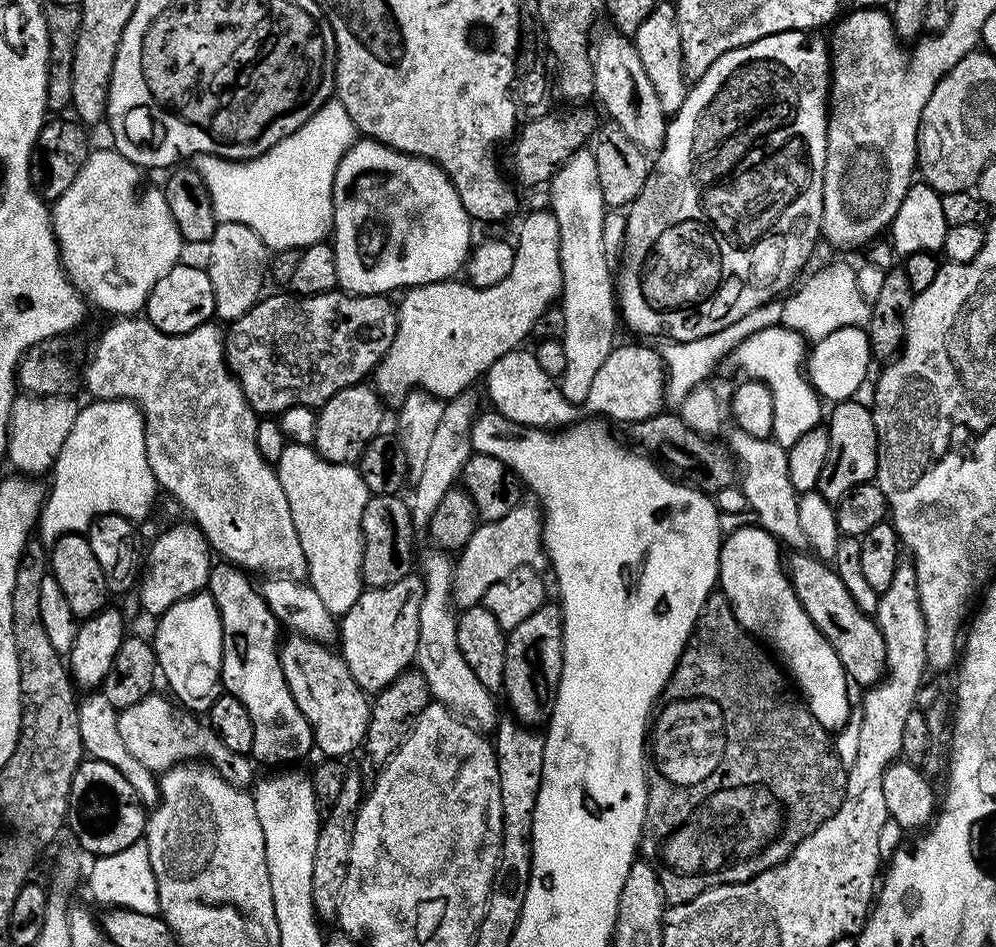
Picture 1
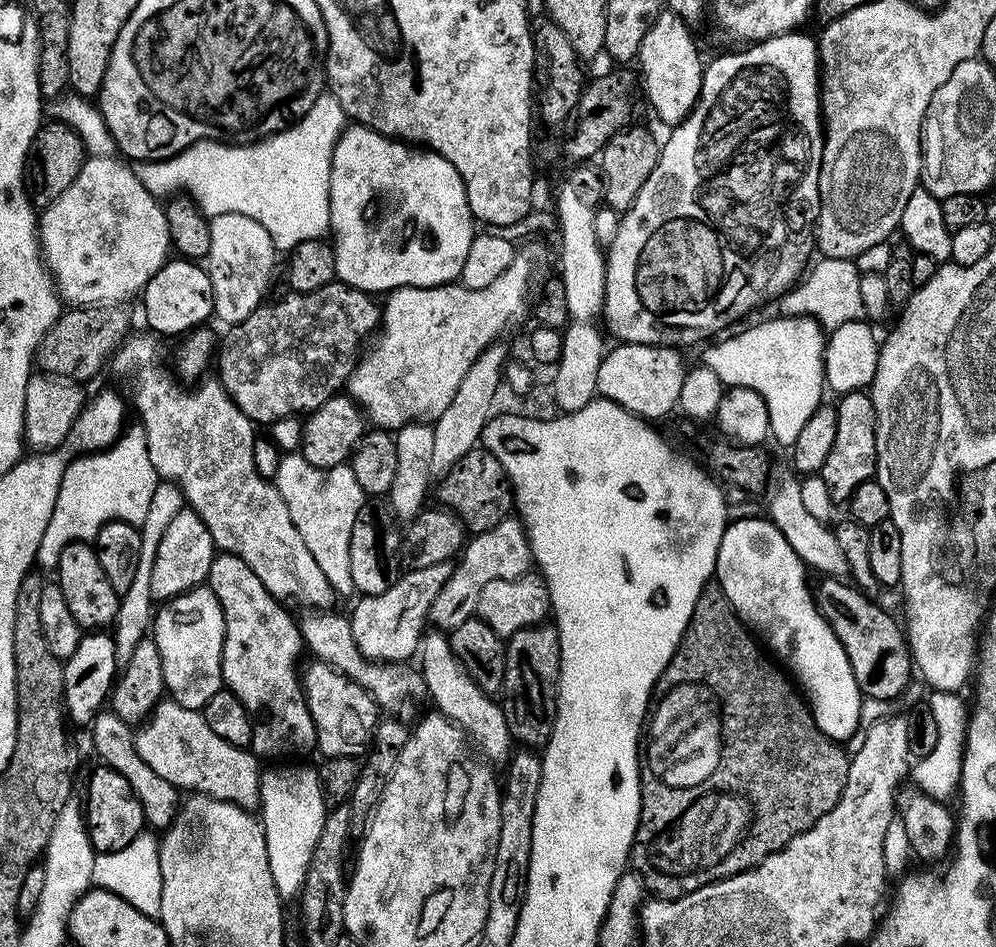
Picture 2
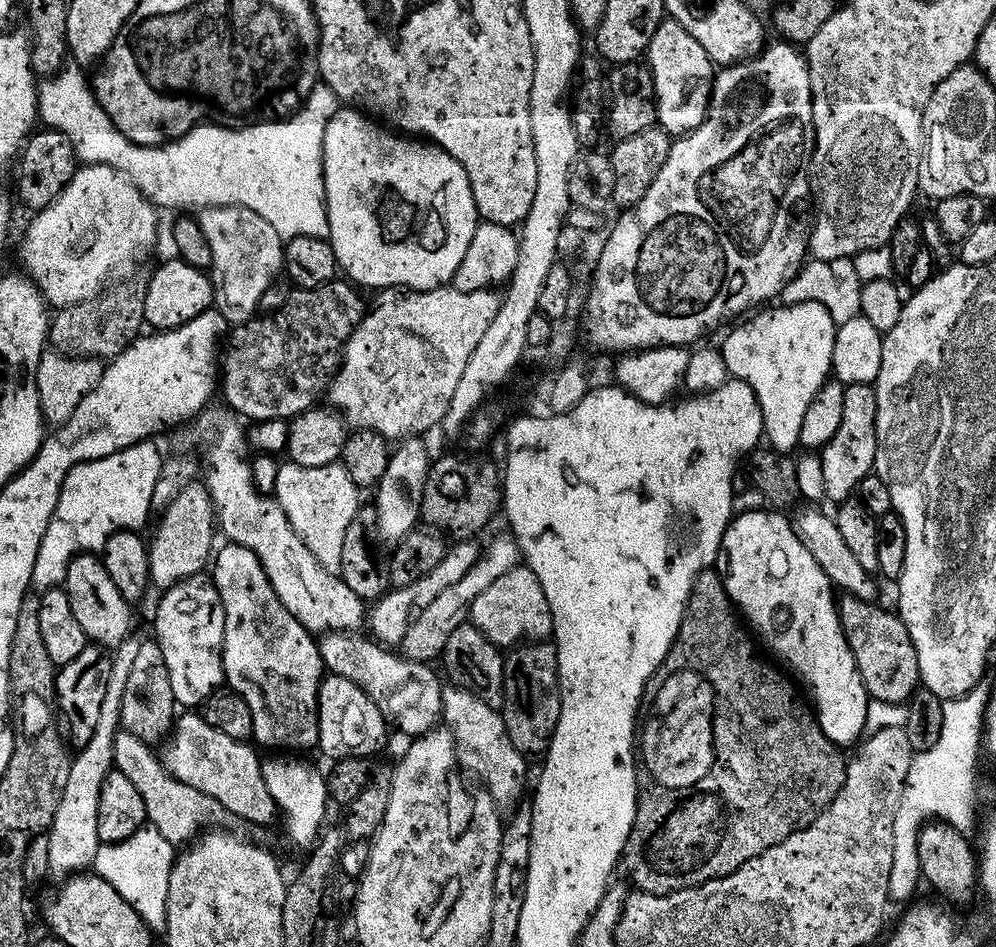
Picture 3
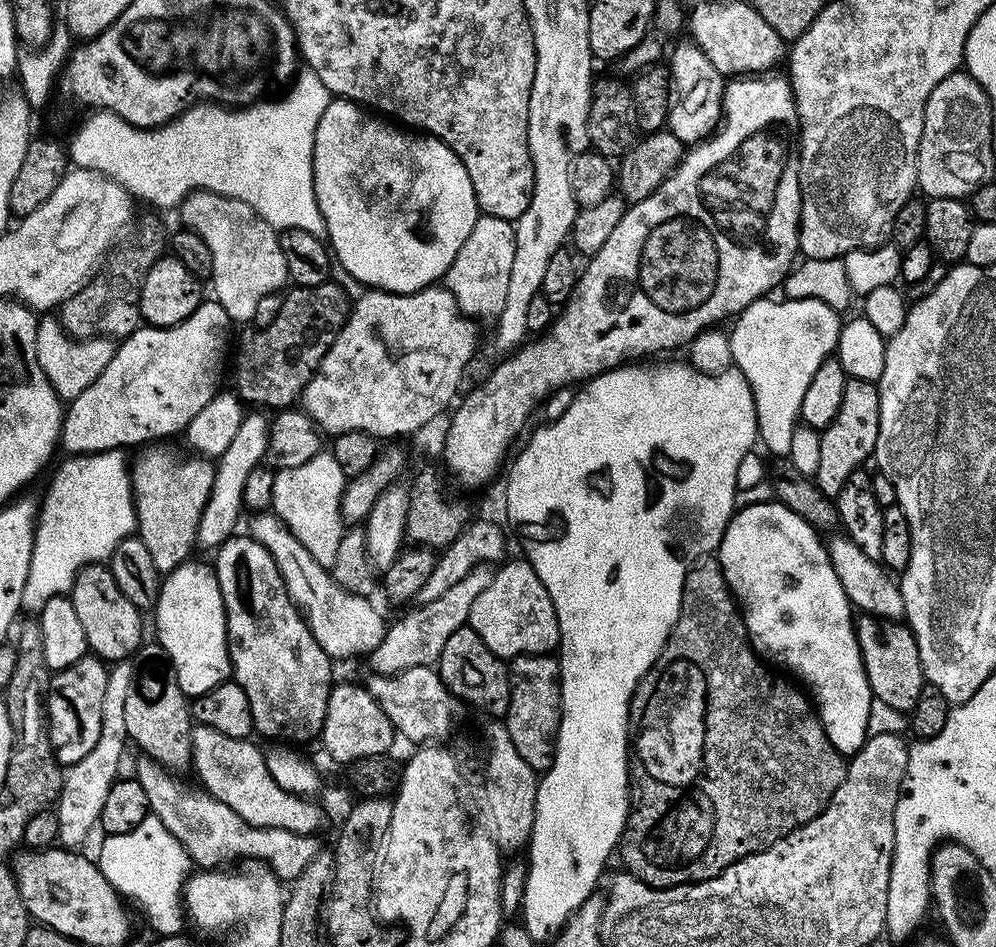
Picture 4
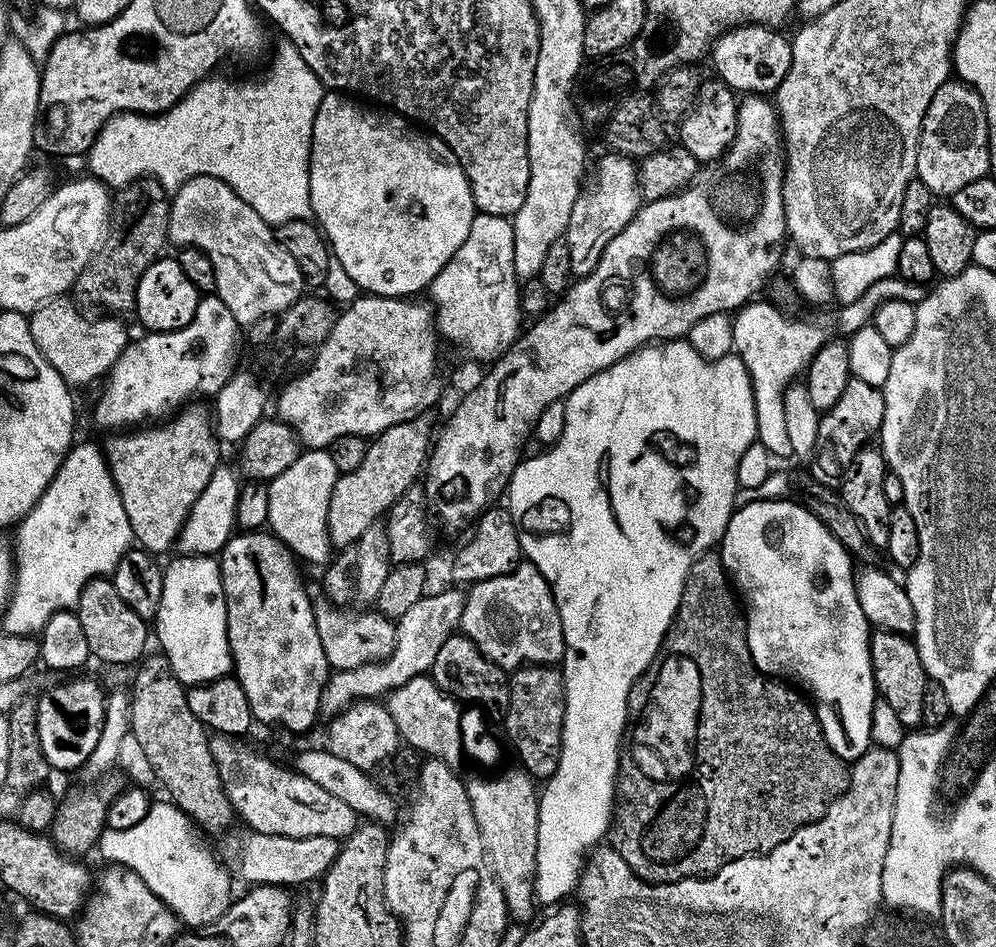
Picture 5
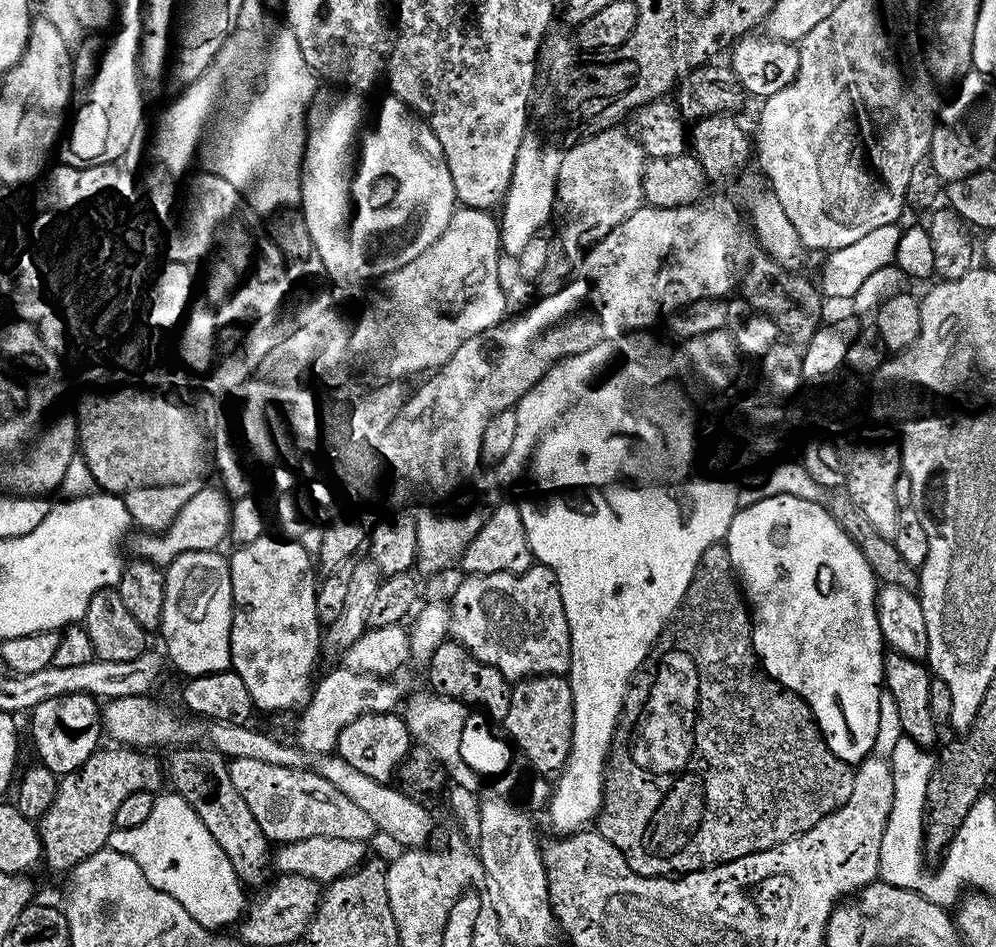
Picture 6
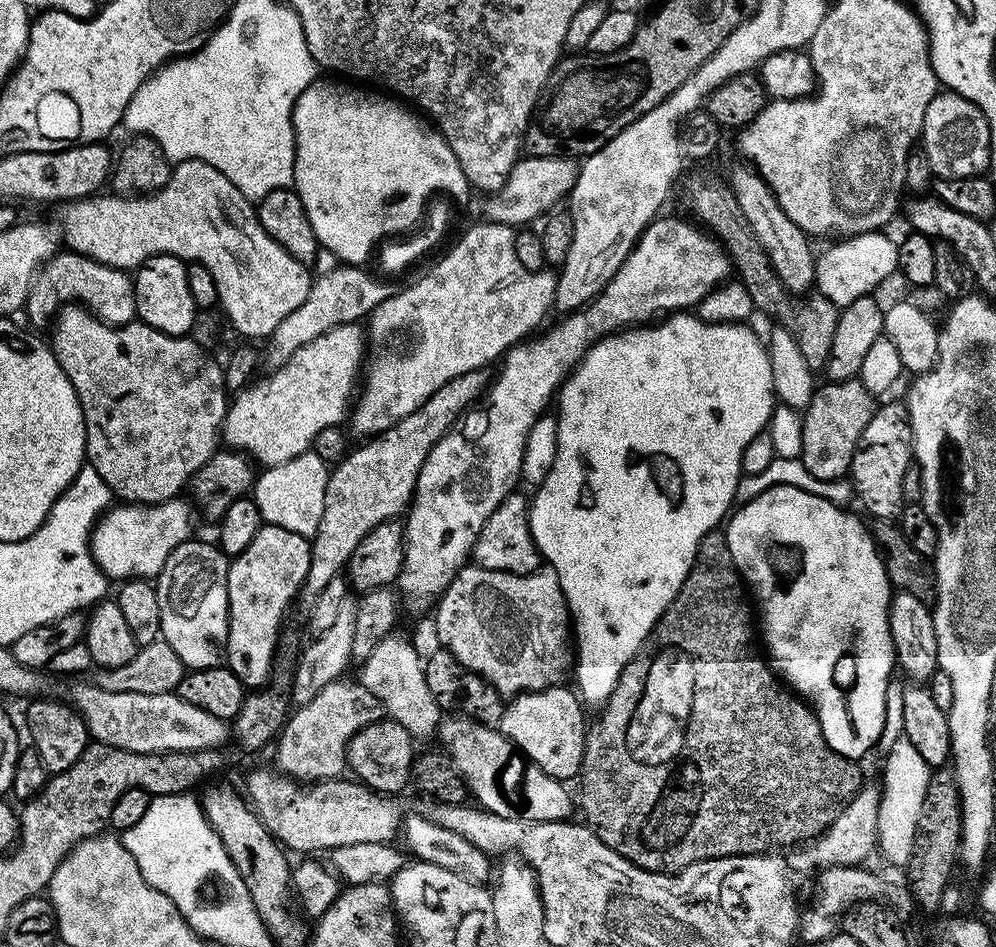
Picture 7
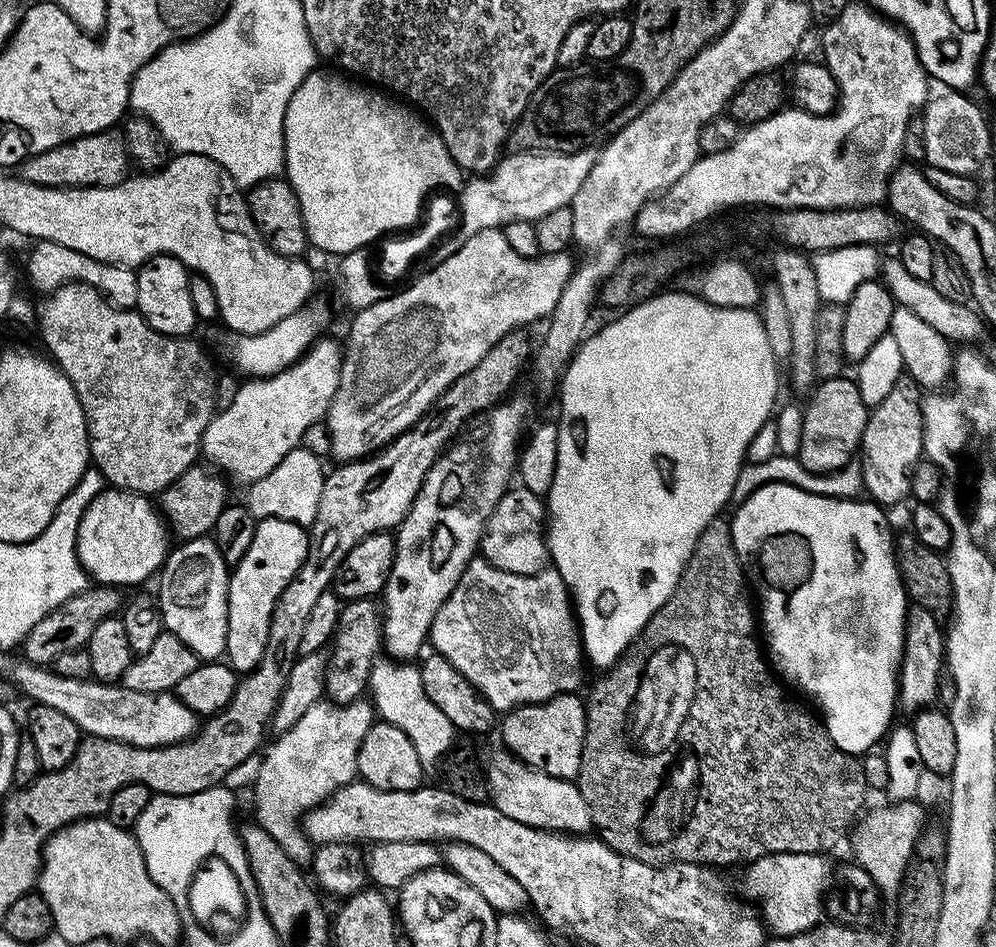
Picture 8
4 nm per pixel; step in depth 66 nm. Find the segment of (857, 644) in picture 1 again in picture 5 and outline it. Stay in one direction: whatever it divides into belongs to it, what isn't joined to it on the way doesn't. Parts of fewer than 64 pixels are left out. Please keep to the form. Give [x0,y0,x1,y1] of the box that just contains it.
[870,628,929,730]

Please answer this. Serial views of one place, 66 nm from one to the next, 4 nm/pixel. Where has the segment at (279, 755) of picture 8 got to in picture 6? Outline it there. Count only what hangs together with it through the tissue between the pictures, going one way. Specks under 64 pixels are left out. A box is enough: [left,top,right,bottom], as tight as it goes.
[296,666,400,754]

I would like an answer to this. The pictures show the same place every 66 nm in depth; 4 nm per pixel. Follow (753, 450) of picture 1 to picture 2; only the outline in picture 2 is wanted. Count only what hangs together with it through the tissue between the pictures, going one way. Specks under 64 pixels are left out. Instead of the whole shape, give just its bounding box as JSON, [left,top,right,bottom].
[767,466,848,578]

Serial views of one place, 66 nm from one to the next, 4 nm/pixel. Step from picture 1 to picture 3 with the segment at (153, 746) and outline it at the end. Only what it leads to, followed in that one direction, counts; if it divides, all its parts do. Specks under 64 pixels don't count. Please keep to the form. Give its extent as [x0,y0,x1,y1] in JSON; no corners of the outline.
[162,710,277,824]

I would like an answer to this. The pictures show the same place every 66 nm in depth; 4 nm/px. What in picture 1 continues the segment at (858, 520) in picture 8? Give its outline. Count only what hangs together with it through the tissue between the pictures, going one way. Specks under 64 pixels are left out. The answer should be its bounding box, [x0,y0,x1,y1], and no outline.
[718,527,852,730]

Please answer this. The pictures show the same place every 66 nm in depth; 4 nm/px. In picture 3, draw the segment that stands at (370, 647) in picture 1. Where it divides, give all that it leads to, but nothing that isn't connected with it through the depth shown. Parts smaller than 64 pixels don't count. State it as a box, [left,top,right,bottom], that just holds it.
[366,538,482,645]

